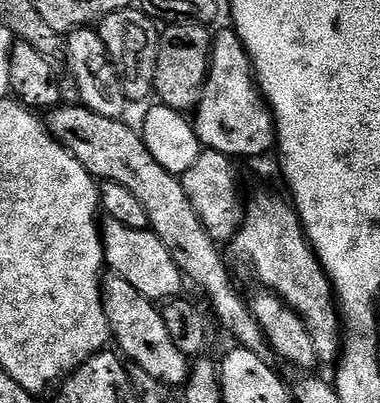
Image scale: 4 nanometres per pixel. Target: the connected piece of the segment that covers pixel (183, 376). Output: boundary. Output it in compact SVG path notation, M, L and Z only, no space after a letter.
M112 271L106 272L101 282L101 302L112 340L115 345L117 341L116 348L122 358L130 362L133 360L132 364L136 368L147 371L151 379L160 381L162 385L181 387L188 382L190 358L183 356L179 347L175 347L171 335L167 335L167 323L154 302L146 301L135 291L135 287Z

